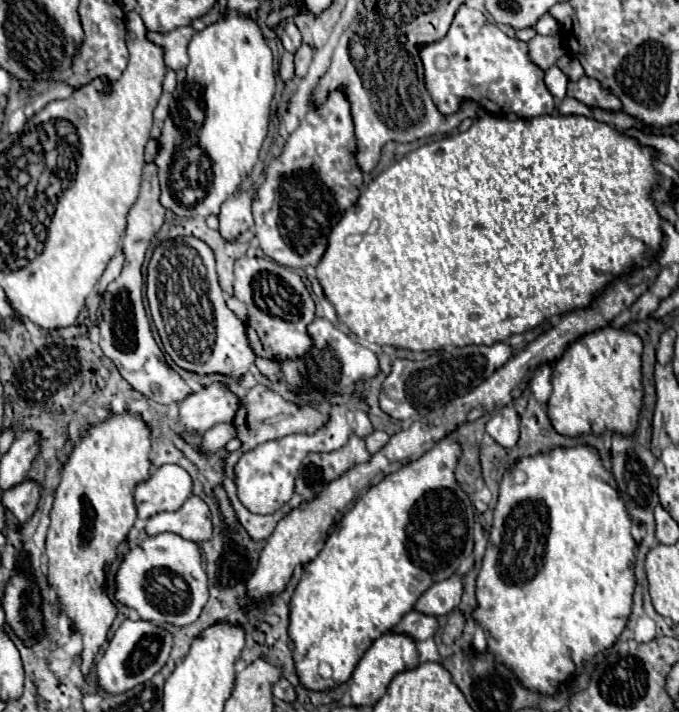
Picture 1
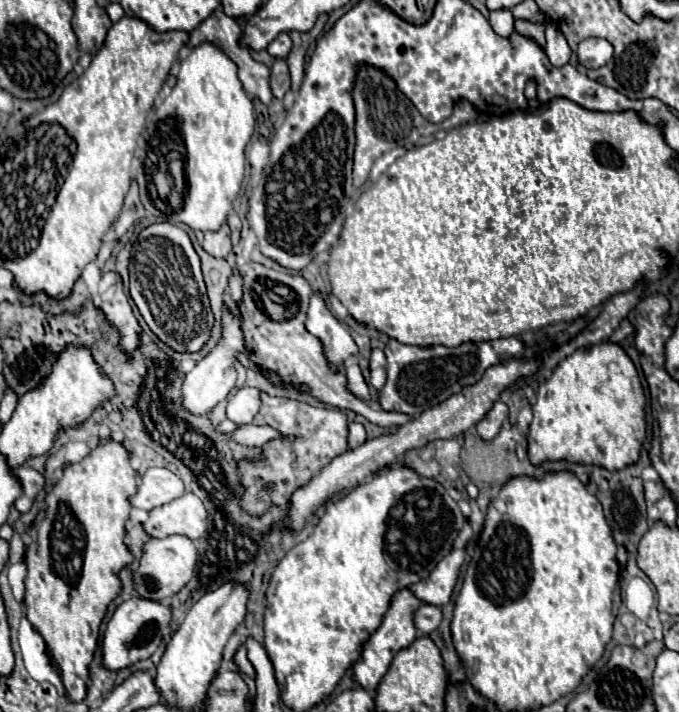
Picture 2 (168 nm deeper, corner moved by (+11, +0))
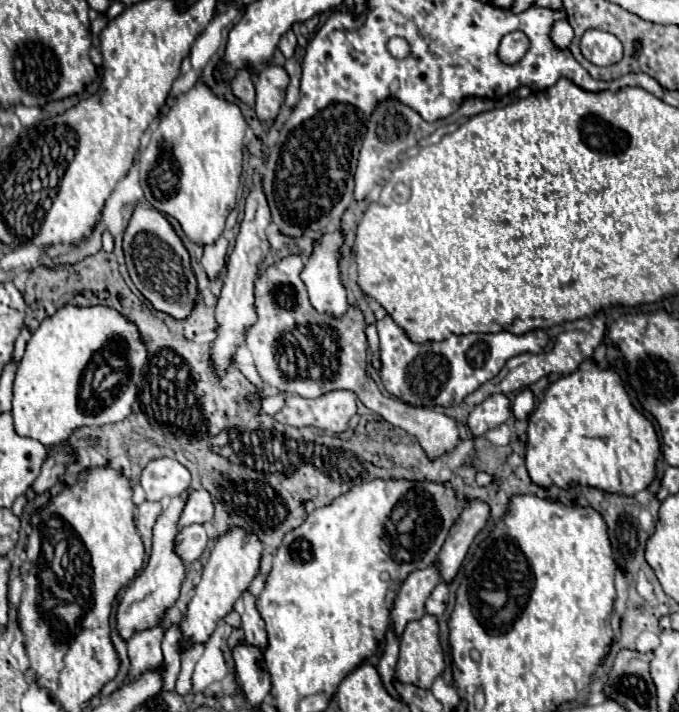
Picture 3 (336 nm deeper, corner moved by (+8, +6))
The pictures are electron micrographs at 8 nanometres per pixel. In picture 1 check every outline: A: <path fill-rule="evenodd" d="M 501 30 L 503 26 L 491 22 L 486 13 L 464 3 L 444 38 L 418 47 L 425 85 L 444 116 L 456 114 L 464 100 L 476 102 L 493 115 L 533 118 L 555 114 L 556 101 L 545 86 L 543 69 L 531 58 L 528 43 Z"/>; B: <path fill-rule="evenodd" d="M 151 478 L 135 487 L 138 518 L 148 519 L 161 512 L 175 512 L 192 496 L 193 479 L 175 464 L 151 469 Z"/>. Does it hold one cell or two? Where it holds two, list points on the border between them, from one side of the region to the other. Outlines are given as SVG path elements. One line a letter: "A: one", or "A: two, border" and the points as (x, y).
A: one
B: one

